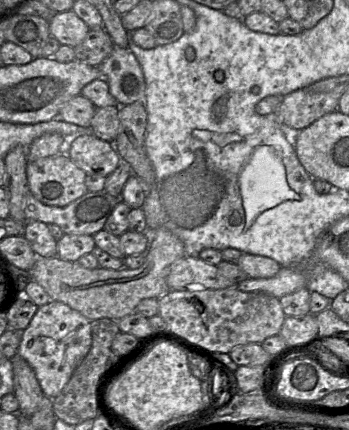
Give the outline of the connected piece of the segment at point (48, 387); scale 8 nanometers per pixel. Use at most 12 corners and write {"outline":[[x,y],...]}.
{"outline":[[51,300],[17,356],[53,399],[88,354],[90,320]]}

